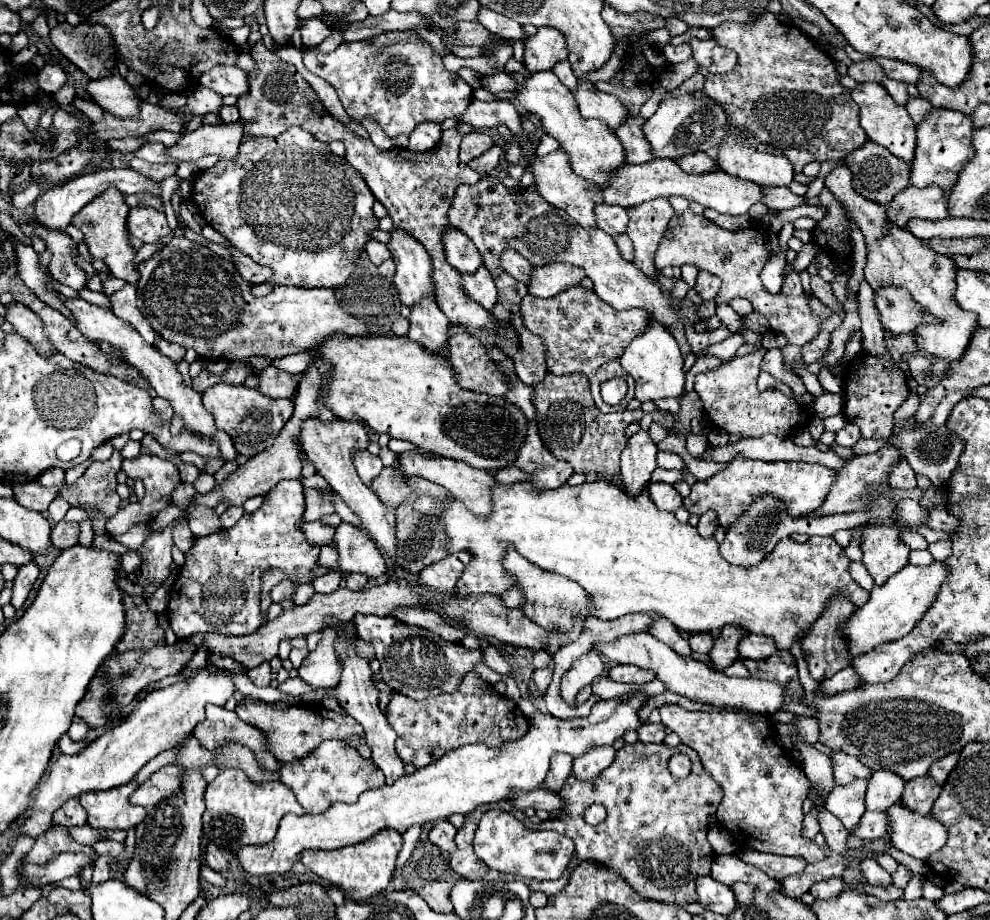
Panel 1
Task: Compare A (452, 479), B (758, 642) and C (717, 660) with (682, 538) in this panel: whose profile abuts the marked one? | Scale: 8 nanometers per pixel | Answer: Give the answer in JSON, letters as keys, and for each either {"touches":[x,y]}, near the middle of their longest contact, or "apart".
{"A":{"touches":[472,511]},"B":{"touches":[769,636]},"C":{"touches":[736,626]}}

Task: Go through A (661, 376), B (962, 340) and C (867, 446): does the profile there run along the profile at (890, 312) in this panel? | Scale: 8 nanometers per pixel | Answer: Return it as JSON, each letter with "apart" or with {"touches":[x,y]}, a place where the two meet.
{"A":"apart","B":{"touches":[917,302]},"C":"apart"}

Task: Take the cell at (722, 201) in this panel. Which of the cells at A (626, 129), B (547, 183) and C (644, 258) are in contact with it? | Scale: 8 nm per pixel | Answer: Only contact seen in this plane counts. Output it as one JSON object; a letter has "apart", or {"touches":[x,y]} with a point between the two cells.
{"A":{"touches":[639,163]},"B":{"touches":[601,196]},"C":{"touches":[650,199]}}

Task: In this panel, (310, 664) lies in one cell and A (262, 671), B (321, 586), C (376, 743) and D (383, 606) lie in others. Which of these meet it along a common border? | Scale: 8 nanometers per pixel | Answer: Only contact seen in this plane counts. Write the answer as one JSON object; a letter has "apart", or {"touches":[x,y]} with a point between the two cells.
{"A":"apart","B":"apart","C":{"touches":[336,652]},"D":{"touches":[337,624]}}

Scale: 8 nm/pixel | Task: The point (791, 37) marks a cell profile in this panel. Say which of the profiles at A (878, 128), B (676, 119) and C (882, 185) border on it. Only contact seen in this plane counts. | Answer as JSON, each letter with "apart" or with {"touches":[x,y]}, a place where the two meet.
{"A":{"touches":[858,115]},"B":{"touches":[719,104]},"C":{"touches":[855,149]}}

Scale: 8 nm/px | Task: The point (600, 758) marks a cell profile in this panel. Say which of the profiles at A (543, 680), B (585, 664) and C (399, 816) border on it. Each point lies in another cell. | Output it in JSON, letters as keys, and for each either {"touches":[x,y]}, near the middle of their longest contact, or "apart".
{"A":"apart","B":"apart","C":{"touches":[591,747]}}

